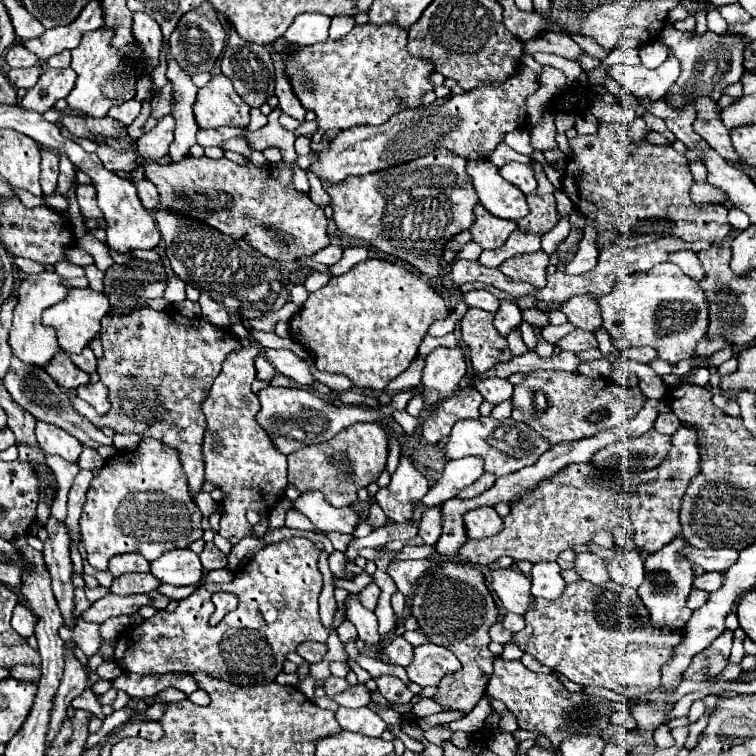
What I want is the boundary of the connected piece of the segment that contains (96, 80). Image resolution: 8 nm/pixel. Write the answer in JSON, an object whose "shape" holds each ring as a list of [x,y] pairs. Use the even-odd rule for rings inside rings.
{"shape":[[[101,27],[95,31],[87,31],[81,37],[77,49],[71,51],[71,69],[77,73],[77,81],[73,91],[67,97],[71,109],[83,111],[89,117],[105,117],[111,105],[121,105],[135,97],[135,79],[143,75],[143,71],[131,71],[123,59],[119,59],[119,51],[111,47],[111,37],[115,31],[111,27]]]}

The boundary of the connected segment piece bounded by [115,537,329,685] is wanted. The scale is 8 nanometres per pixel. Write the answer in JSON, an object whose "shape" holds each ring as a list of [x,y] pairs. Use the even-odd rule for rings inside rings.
{"shape":[[[293,537],[291,541],[281,541],[267,545],[253,555],[253,559],[235,573],[231,583],[215,585],[205,583],[191,597],[179,601],[173,613],[157,611],[151,619],[145,619],[141,627],[127,627],[115,647],[115,661],[125,673],[137,675],[163,675],[163,673],[197,673],[205,671],[217,679],[225,679],[235,685],[253,685],[253,683],[271,683],[285,663],[285,655],[295,651],[303,641],[325,643],[329,631],[321,625],[317,597],[321,593],[323,581],[317,567],[319,549],[305,537]],[[217,591],[235,593],[239,605],[235,611],[227,613],[217,627],[209,625],[209,617],[215,611],[211,595]]]}

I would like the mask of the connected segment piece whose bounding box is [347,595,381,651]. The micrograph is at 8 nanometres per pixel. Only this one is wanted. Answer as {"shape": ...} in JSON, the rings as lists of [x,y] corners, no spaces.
{"shape":[[[349,595],[349,603],[347,603],[347,619],[355,625],[359,637],[365,641],[365,645],[371,651],[381,651],[381,637],[377,633],[377,617],[373,615],[373,611],[367,611],[357,595]]]}

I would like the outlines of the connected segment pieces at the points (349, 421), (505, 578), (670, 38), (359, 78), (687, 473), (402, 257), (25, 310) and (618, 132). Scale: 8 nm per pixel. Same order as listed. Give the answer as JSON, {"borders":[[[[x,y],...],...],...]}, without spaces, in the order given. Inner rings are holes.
{"borders":[[[[267,385],[261,393],[259,393],[259,401],[261,401],[261,411],[257,415],[259,425],[267,431],[267,435],[273,439],[275,447],[289,455],[293,451],[299,451],[303,447],[309,445],[317,445],[323,441],[329,441],[331,437],[335,437],[339,431],[355,425],[355,423],[365,423],[365,421],[385,421],[387,417],[391,417],[395,411],[403,411],[407,407],[407,403],[411,401],[415,391],[401,391],[391,395],[391,403],[387,405],[377,405],[377,407],[361,407],[361,405],[349,405],[349,407],[335,407],[331,403],[327,403],[325,399],[317,397],[311,391],[305,389],[283,389],[283,387],[271,387]]],[[[511,569],[491,571],[491,587],[501,599],[503,607],[517,615],[525,615],[525,611],[529,611],[535,601],[535,597],[531,595],[529,577]]],[[[669,23],[659,33],[659,41],[673,51],[673,55],[679,59],[679,65],[681,65],[681,75],[673,83],[673,87],[669,87],[667,95],[687,95],[691,99],[711,97],[711,95],[723,91],[727,85],[737,83],[741,79],[741,75],[745,71],[743,69],[743,49],[747,47],[747,43],[743,39],[733,37],[733,35],[717,35],[717,33],[707,31],[701,37],[693,35],[683,45],[683,35],[693,35],[693,33],[681,33]]],[[[355,25],[345,37],[333,41],[327,39],[325,43],[315,43],[309,47],[299,47],[289,43],[287,39],[279,39],[271,43],[275,53],[289,55],[285,65],[285,75],[291,83],[293,93],[301,101],[307,111],[317,115],[317,131],[323,135],[327,131],[341,131],[353,125],[381,125],[399,111],[415,109],[421,105],[421,97],[435,87],[431,85],[429,77],[435,71],[429,59],[413,57],[407,51],[407,31],[395,25]]],[[[681,427],[673,435],[673,447],[667,455],[667,459],[661,463],[661,467],[655,467],[651,471],[643,471],[639,475],[631,473],[613,473],[603,471],[601,467],[595,467],[589,463],[571,463],[571,467],[565,467],[555,475],[555,479],[543,479],[535,491],[523,495],[523,499],[509,505],[511,513],[503,517],[503,531],[489,537],[489,539],[469,539],[459,549],[459,559],[473,563],[477,567],[487,567],[495,559],[507,555],[513,561],[557,561],[557,555],[565,549],[571,549],[575,545],[587,545],[593,541],[593,535],[597,531],[613,531],[615,527],[623,523],[633,525],[633,541],[635,545],[645,551],[653,553],[659,551],[663,545],[667,545],[671,539],[675,539],[681,533],[679,523],[679,505],[685,495],[685,489],[689,481],[699,473],[699,445],[697,445],[697,433],[691,427]]],[[[435,149],[433,153],[403,163],[399,167],[369,173],[363,177],[351,177],[339,185],[323,183],[323,187],[333,199],[333,221],[337,223],[341,233],[367,241],[375,251],[381,251],[391,259],[399,259],[399,263],[409,263],[427,277],[441,277],[445,275],[441,255],[443,247],[447,245],[447,239],[473,225],[473,207],[479,203],[471,185],[471,177],[465,171],[465,165],[467,159],[447,149]]],[[[43,271],[39,275],[29,275],[25,281],[21,281],[17,295],[19,295],[19,303],[13,311],[13,327],[9,331],[9,347],[13,351],[15,357],[19,357],[19,361],[27,367],[41,367],[45,369],[47,363],[51,361],[51,357],[55,357],[61,349],[57,345],[57,337],[55,337],[55,329],[53,327],[45,327],[41,323],[41,313],[43,309],[59,303],[65,299],[65,295],[69,293],[69,289],[61,283],[63,277],[59,277],[57,273],[51,271]]],[[[601,123],[599,125],[599,131],[595,135],[577,135],[575,139],[569,139],[569,147],[571,147],[571,157],[567,159],[567,165],[565,165],[565,173],[563,173],[563,193],[571,199],[573,207],[587,219],[593,221],[595,225],[595,231],[597,231],[597,249],[603,247],[603,243],[615,243],[623,249],[631,249],[631,247],[637,247],[637,245],[645,245],[645,243],[651,243],[655,241],[657,237],[665,237],[665,235],[671,235],[671,237],[679,237],[683,241],[709,241],[709,243],[721,243],[729,233],[731,233],[731,223],[727,219],[727,209],[723,205],[697,205],[697,203],[691,203],[691,197],[689,197],[689,189],[693,185],[693,175],[689,171],[689,161],[683,153],[677,153],[671,145],[653,145],[647,141],[647,135],[635,143],[629,135],[629,127],[627,125],[621,125],[621,123]]]]}

